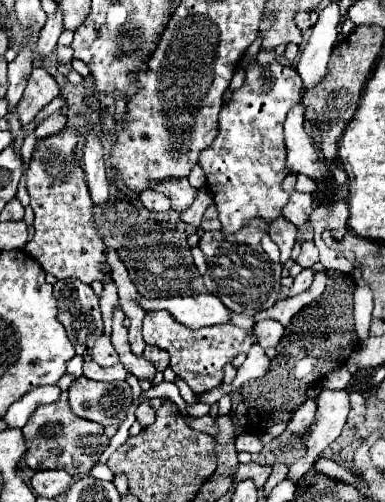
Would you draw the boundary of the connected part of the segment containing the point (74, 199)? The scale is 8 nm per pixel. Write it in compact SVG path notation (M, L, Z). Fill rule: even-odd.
M65 127L55 135L39 139L35 145L27 167L27 191L31 209L35 211L35 237L25 245L25 251L39 261L45 273L57 279L73 277L91 285L93 281L105 283L111 275L111 265L107 263L107 245L93 217L93 201L87 191L85 171L75 157L79 139L81 129Z

